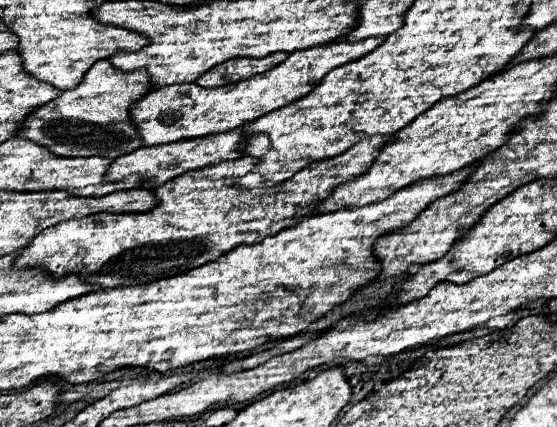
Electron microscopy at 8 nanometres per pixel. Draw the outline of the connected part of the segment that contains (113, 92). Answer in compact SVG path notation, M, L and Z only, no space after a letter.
M107 59L97 61L85 79L73 91L63 91L59 99L39 107L37 113L23 123L19 137L41 143L61 157L109 157L117 159L143 147L137 127L131 123L131 105L151 91L147 69L119 71Z

